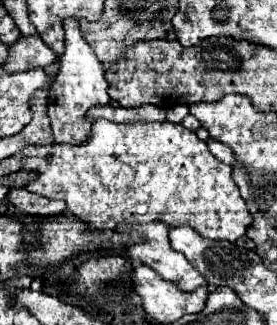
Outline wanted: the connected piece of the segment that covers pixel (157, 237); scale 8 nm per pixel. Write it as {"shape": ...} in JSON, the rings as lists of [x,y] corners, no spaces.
{"shape":[[[158,221],[158,223],[150,223],[150,225],[118,225],[116,231],[118,231],[118,233],[138,233],[138,235],[144,235],[146,241],[128,247],[126,253],[128,253],[132,259],[142,261],[144,265],[154,267],[166,281],[176,283],[180,291],[196,291],[198,287],[208,287],[208,283],[206,283],[206,279],[200,275],[200,271],[194,269],[182,253],[178,253],[178,251],[174,251],[174,249],[170,247],[170,243],[168,243],[168,227],[162,225],[160,221]]]}

